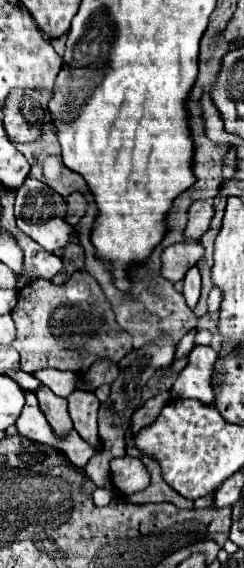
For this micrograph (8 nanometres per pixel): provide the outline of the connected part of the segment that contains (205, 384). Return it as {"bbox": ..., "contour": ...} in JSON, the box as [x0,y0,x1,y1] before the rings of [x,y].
{"bbox":[172,346,218,404],"contour":[[[194,346],[194,350],[188,356],[186,368],[178,374],[172,396],[178,398],[196,398],[204,404],[214,402],[214,390],[212,390],[212,372],[214,362],[218,354],[210,346]]]}

